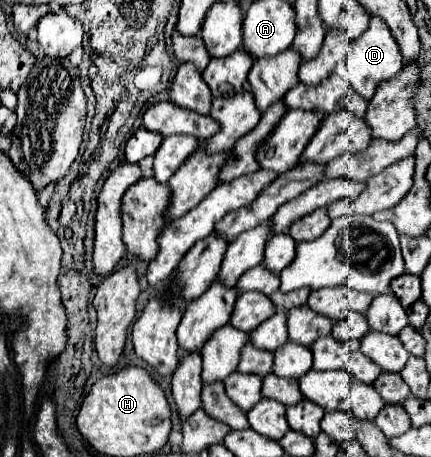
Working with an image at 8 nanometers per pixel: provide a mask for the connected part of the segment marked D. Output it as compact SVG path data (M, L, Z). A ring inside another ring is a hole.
M370 17L368 29L358 39L351 40L346 37L346 57L342 57L338 61L338 65L332 73L342 77L346 83L350 83L356 89L356 93L362 95L364 99L372 99L376 87L382 81L394 77L402 67L404 67L404 57L400 53L396 39L388 31L388 25L382 19Z

